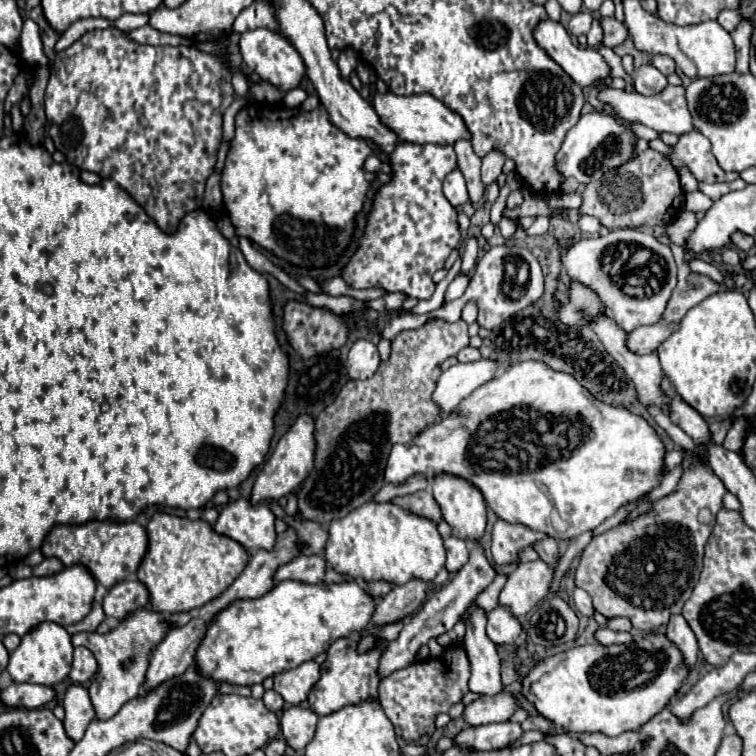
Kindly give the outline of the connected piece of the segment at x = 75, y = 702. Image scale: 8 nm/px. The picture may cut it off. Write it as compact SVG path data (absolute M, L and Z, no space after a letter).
M71 685L67 689L63 709L65 709L65 721L63 721L65 731L67 731L69 739L77 743L83 737L87 725L95 719L95 711L91 707L87 689L79 687L79 685Z

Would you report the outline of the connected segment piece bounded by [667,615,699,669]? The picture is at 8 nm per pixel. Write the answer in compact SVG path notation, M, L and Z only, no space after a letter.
M673 615L669 625L667 625L667 639L671 643L677 645L677 649L681 651L683 655L683 665L687 669L693 669L695 663L697 663L697 639L693 635L693 631L689 629L687 621L681 617L681 615Z

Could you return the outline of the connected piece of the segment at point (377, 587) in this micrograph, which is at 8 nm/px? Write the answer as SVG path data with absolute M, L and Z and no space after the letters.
M375 581L375 583L367 583L367 593L379 601L383 595L387 595L391 591L391 583L383 583L383 581Z

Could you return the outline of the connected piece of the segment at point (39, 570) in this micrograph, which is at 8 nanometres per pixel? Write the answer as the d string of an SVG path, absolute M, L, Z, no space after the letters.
M47 557L43 559L43 563L39 563L37 567L33 567L33 575L37 577L47 577L47 575L55 575L63 569L63 563L59 563L59 559L53 559L53 557Z

